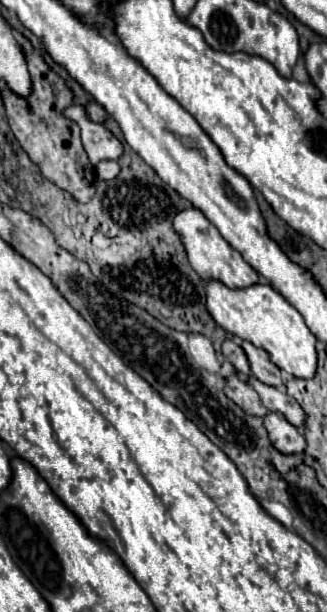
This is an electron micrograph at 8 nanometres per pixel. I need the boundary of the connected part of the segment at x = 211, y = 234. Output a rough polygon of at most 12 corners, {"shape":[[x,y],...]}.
{"shape":[[199,209],[177,213],[191,267],[229,289],[259,283],[259,273]]}

